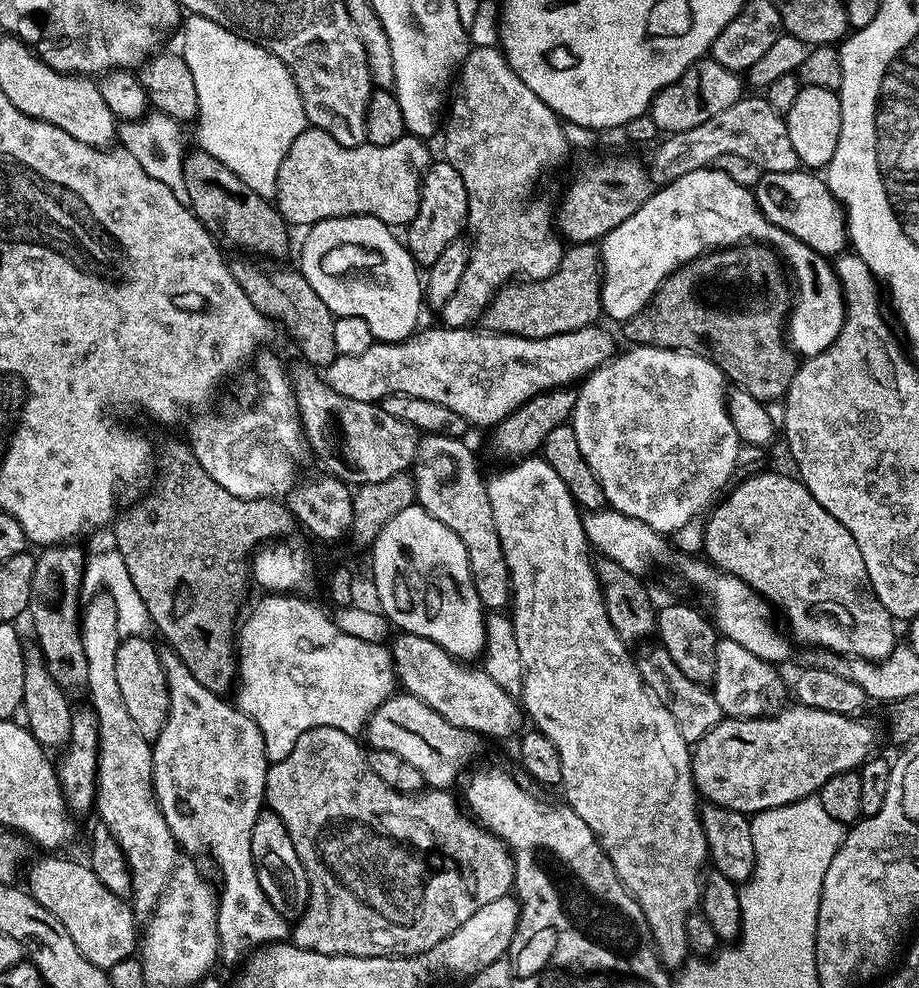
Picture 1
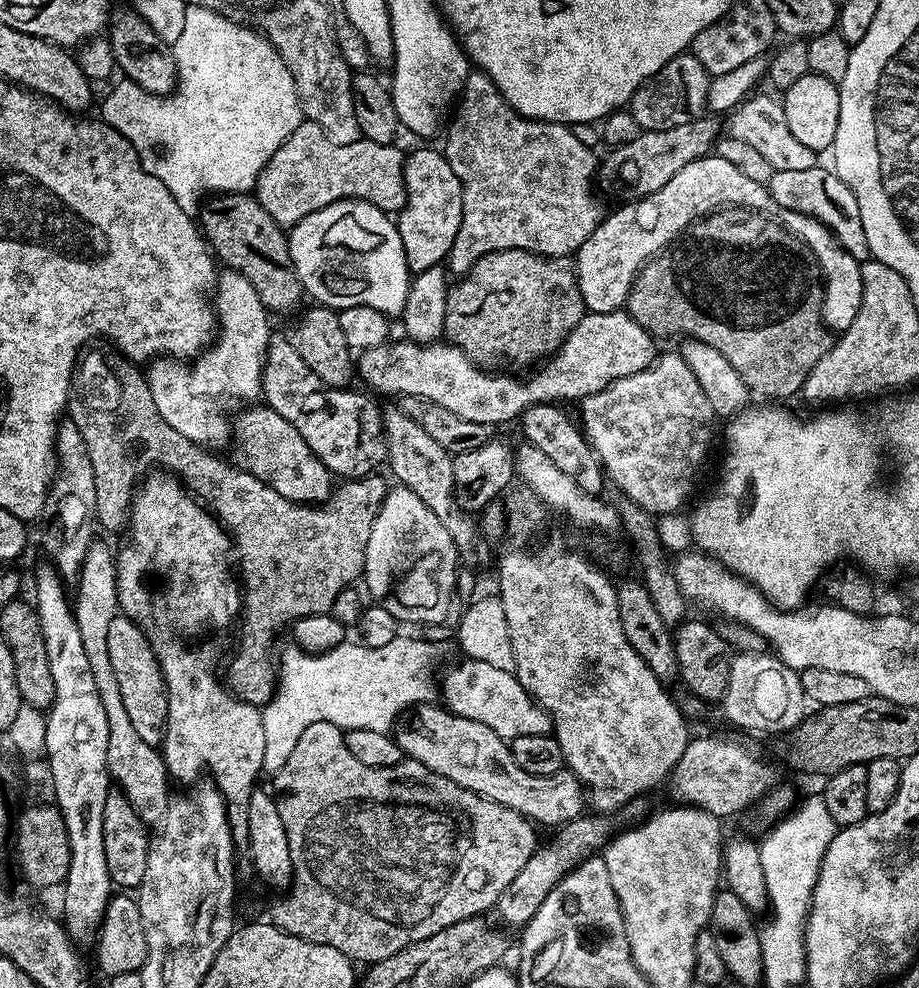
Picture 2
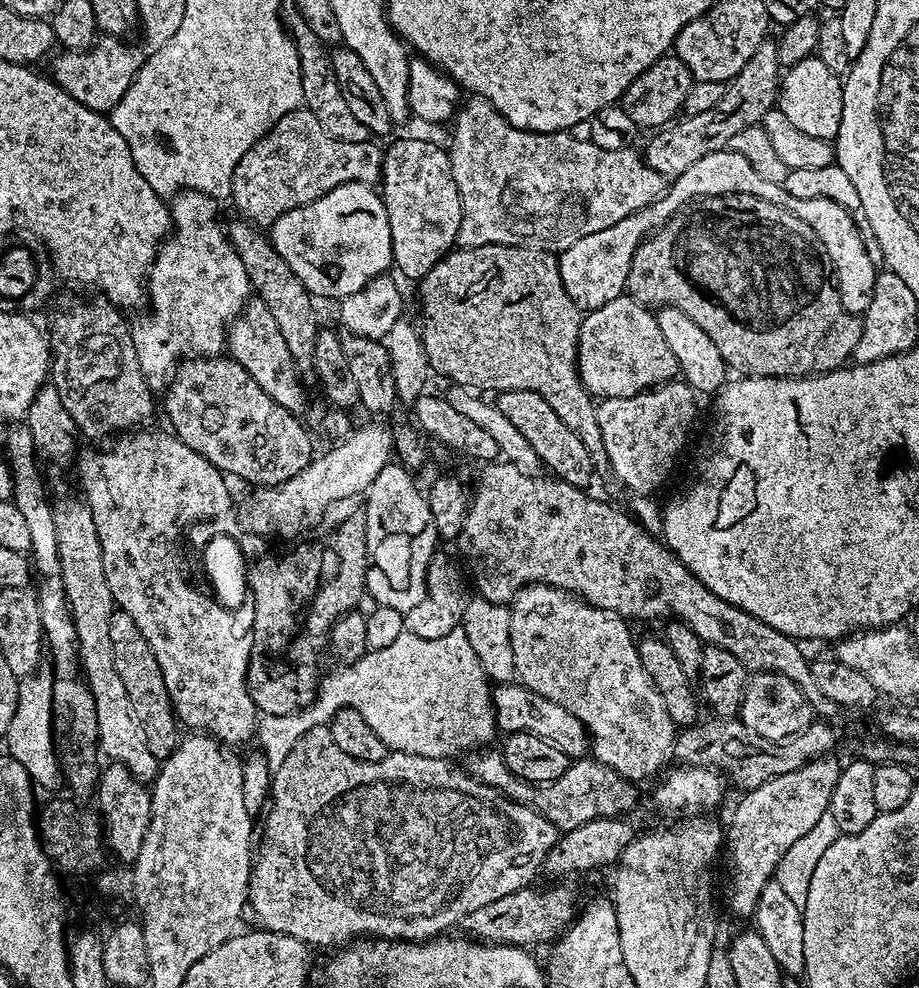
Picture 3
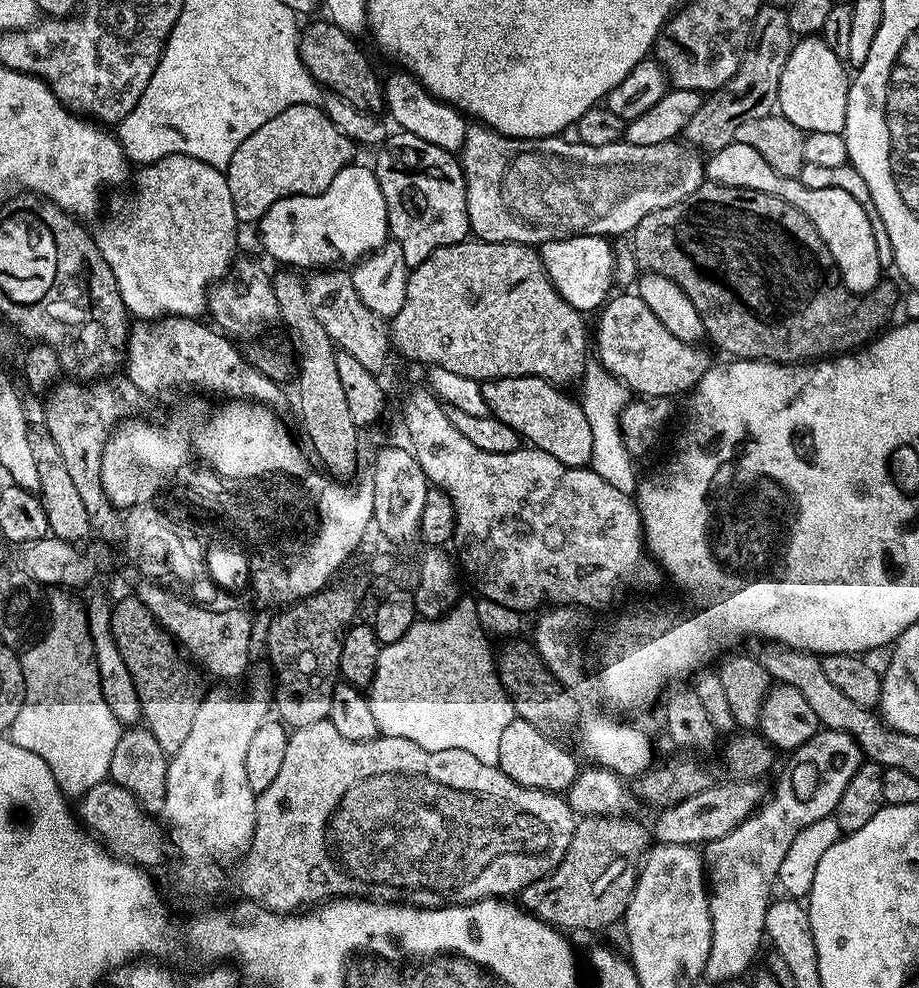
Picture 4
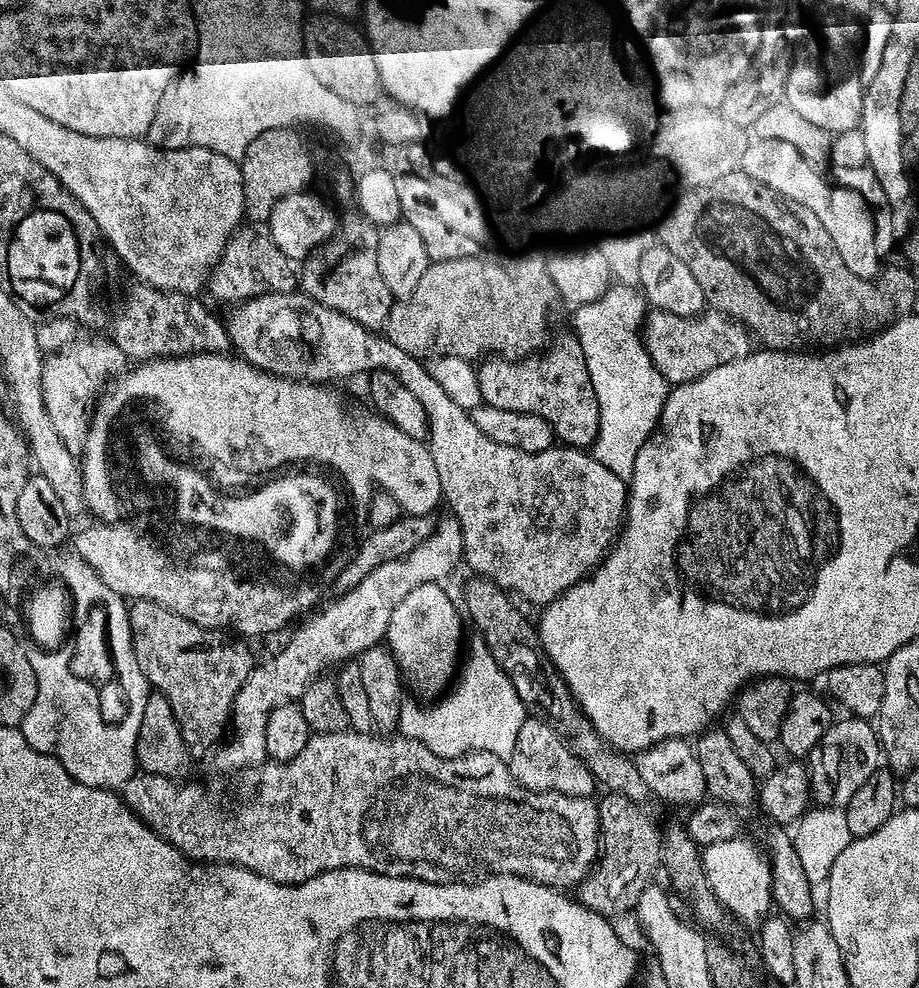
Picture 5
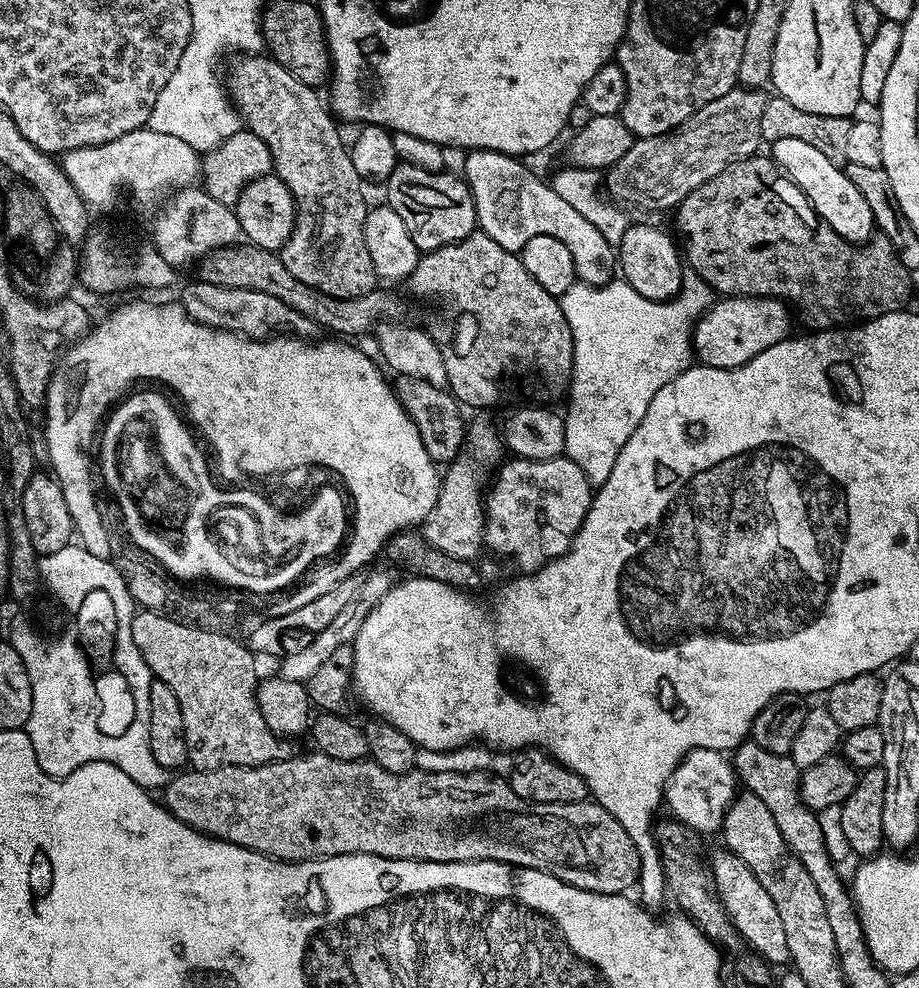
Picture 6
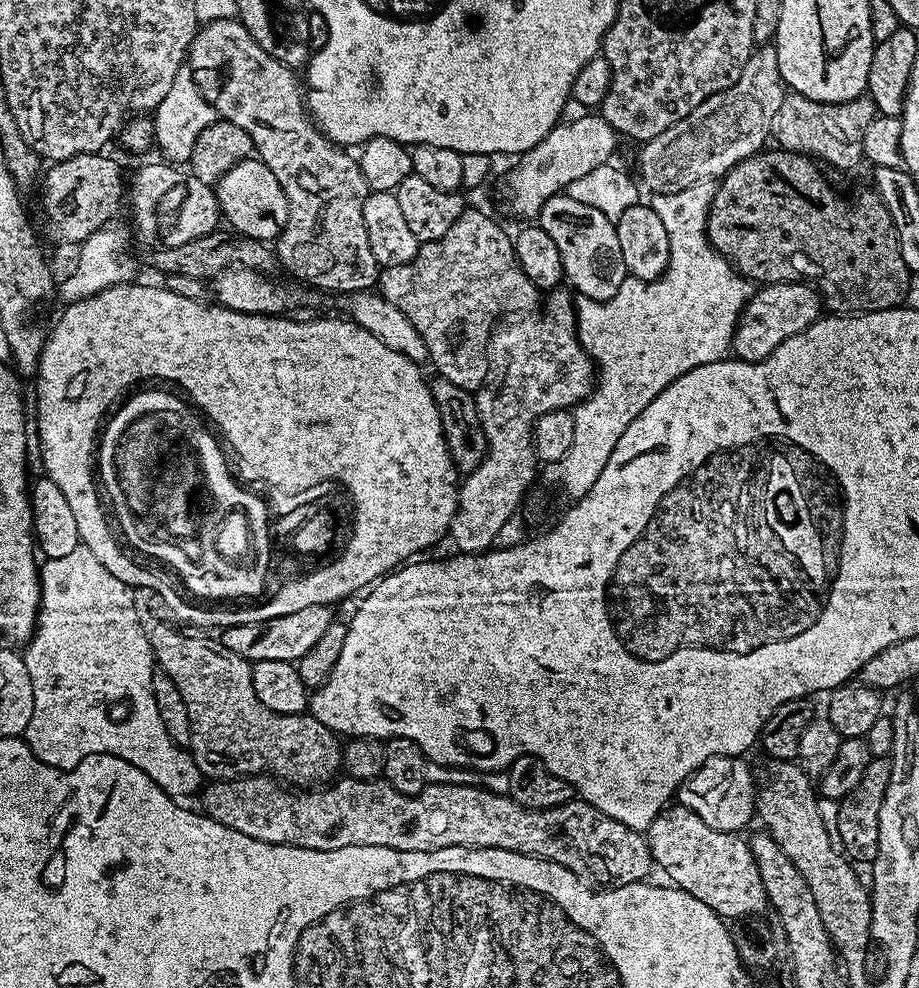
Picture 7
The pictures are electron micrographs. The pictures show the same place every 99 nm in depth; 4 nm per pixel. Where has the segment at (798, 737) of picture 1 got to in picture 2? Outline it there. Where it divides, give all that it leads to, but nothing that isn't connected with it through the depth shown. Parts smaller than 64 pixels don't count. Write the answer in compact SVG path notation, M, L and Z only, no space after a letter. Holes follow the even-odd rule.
M700 736L689 739L686 750L670 777L672 792L684 806L701 808L727 818L744 812L777 787L776 768L756 748L732 736Z

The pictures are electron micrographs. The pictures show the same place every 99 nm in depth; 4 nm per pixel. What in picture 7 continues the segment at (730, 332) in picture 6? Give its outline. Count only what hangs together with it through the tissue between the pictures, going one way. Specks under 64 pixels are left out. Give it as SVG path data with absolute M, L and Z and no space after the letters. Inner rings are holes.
M785 282L783 284L765 284L757 287L736 324L736 333L732 339L732 352L735 359L757 364L764 360L786 338L794 338L794 334L802 334L822 315L822 297L815 287L808 282Z

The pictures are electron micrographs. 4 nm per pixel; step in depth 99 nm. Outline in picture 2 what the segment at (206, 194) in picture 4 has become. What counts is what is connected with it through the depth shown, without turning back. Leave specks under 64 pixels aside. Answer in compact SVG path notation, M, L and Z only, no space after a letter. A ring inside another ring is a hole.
M224 270L219 273L214 289L214 307L219 332L212 347L189 364L157 358L147 365L146 379L150 394L154 394L154 406L158 406L158 414L166 418L169 426L174 426L178 434L202 448L220 450L216 448L222 447L227 440L229 443L233 435L230 417L241 407L239 404L243 400L256 402L261 399L264 358L274 333L268 325L269 311L264 308L254 286L240 272Z

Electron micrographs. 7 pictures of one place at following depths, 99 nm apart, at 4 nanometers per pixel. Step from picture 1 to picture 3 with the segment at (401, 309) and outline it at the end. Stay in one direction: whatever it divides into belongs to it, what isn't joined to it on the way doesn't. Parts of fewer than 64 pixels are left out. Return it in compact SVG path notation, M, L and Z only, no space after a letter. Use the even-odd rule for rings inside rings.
M343 184L318 198L313 204L286 210L282 218L272 223L270 241L273 247L313 297L325 296L333 302L342 301L350 294L358 294L367 284L385 275L393 267L390 222L386 218L386 206L381 193L372 191L376 190L367 184Z

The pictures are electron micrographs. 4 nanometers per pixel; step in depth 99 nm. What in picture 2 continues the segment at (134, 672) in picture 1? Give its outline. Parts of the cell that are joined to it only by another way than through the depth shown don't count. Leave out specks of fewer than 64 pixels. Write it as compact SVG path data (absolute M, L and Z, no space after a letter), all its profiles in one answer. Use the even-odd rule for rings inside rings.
M117 614L114 622L110 622L110 631L106 633L106 647L110 653L114 678L118 678L118 694L122 694L122 706L126 706L126 714L138 738L153 746L163 745L164 729L168 727L168 691L147 636L127 616Z

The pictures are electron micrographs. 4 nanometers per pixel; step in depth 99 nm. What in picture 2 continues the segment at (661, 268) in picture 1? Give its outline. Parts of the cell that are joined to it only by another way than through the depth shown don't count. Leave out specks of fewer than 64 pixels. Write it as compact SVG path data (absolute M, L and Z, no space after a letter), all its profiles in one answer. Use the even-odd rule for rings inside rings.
M715 154L703 156L682 166L682 170L678 170L678 174L674 174L674 178L670 178L670 182L662 186L662 190L621 204L624 205L617 212L609 211L605 215L600 225L594 230L594 234L590 234L590 238L586 238L586 242L582 242L582 246L574 254L576 281L588 312L621 311L628 303L632 283L636 281L641 268L653 256L657 256L673 242L679 240L696 221L703 220L704 217L721 210L751 210L753 213L760 214L768 210L764 208L773 207L772 195L768 193L765 185L746 178L746 174L742 174L730 162L726 162L726 158ZM796 216L793 221L793 224L790 224L791 231L798 234L822 273L824 326L836 334L844 332L850 326L850 322L854 322L854 318L858 314L858 306L862 306L861 261L855 260L849 252L844 251L837 244L836 237L820 221L807 216Z

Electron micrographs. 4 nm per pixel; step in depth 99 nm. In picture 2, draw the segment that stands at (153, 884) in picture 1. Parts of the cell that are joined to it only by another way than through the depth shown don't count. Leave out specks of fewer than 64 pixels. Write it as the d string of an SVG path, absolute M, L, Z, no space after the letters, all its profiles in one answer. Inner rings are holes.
M94 542L90 546L82 562L80 578L74 585L74 591L76 591L76 596L74 592L74 611L78 622L78 634L82 634L82 647L86 649L86 659L90 661L90 670L94 670L94 682L98 682L98 694L102 698L102 706L106 706L106 722L110 722L110 746L106 746L109 777L114 781L115 787L123 792L124 797L130 802L130 806L134 806L134 810L140 815L140 819L144 821L145 825L159 825L168 812L170 777L164 765L163 755L153 745L142 742L142 738L138 738L138 733L130 723L130 718L126 714L126 706L122 706L122 694L118 694L118 678L114 678L114 670L110 666L110 653L106 647L106 633L110 631L110 622L114 622L120 607L116 589L116 557L113 549L108 549L100 542Z

